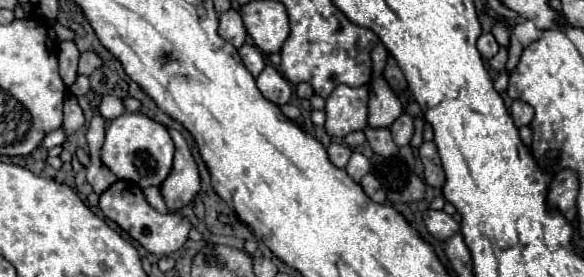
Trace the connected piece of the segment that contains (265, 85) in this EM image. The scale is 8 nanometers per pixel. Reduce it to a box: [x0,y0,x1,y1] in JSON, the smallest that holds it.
[256,65,292,105]

